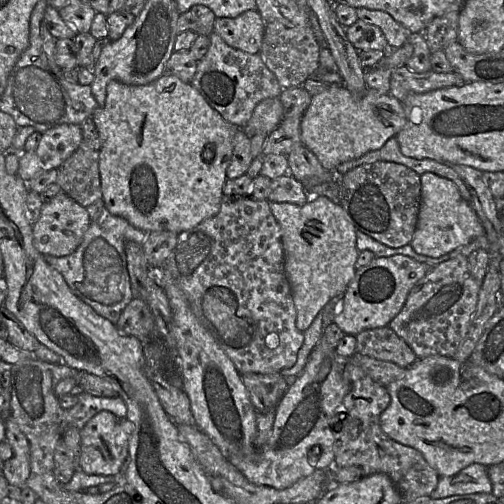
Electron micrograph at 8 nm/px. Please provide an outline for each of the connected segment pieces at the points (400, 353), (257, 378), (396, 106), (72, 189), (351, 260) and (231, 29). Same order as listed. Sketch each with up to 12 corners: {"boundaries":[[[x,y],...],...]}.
{"boundaries":[[[389,326],[356,335],[356,352],[408,368],[412,348]],[[280,373],[241,378],[258,413],[275,409],[289,388]],[[331,84],[312,96],[301,142],[332,171],[379,150],[403,105]],[[83,141],[56,183],[84,207],[103,198],[99,151]],[[326,196],[270,202],[304,333],[353,280],[354,224]],[[257,9],[216,17],[214,32],[231,47],[260,53],[266,22]]]}

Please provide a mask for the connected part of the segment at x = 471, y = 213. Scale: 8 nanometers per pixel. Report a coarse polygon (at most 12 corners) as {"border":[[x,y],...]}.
{"border":[[421,175],[410,243],[439,258],[484,235],[456,184]]}

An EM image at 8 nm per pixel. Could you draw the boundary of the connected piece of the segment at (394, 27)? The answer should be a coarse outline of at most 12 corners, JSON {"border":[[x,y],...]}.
{"border":[[357,8],[359,19],[378,26],[389,45],[401,48],[411,34],[389,13]]}

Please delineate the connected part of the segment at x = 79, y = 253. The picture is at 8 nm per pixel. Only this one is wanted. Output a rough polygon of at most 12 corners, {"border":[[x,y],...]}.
{"border":[[104,207],[68,256],[44,255],[117,324],[133,299],[125,243],[146,232]]}

